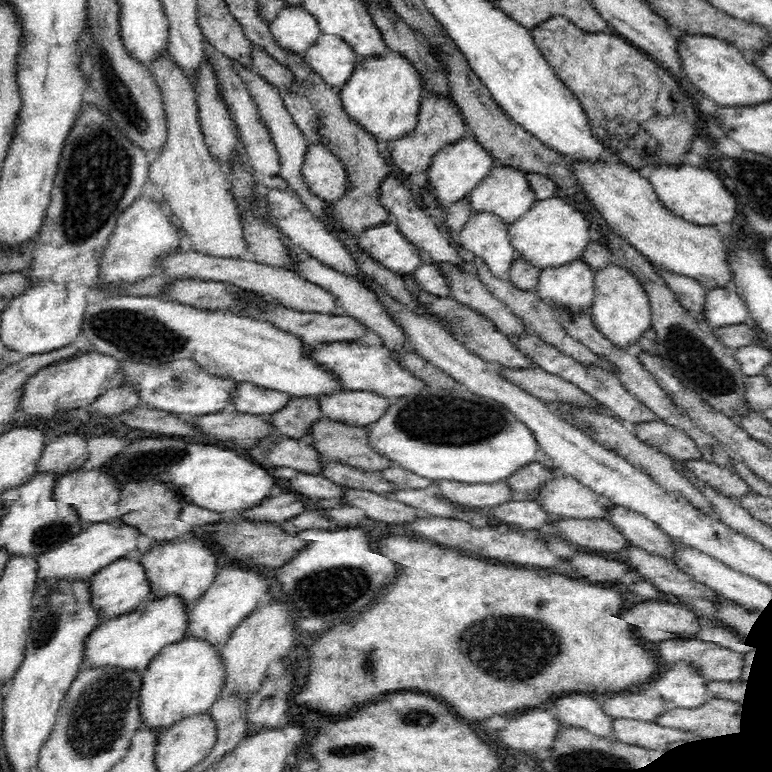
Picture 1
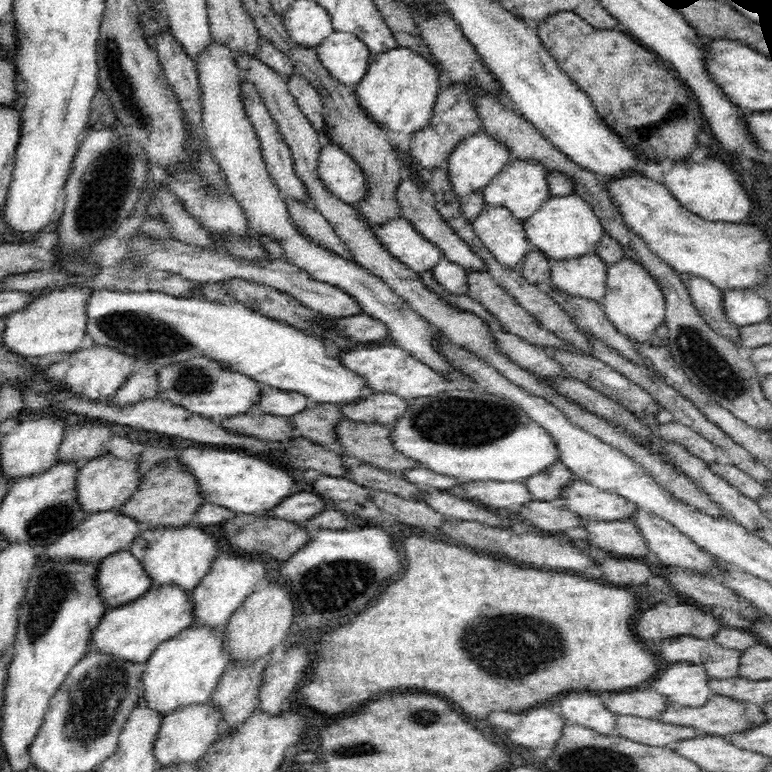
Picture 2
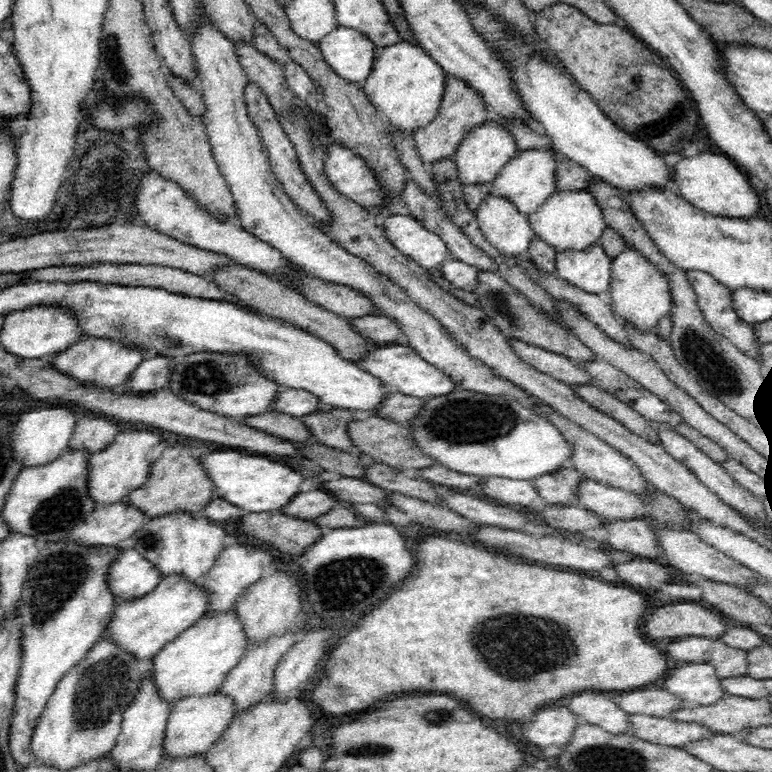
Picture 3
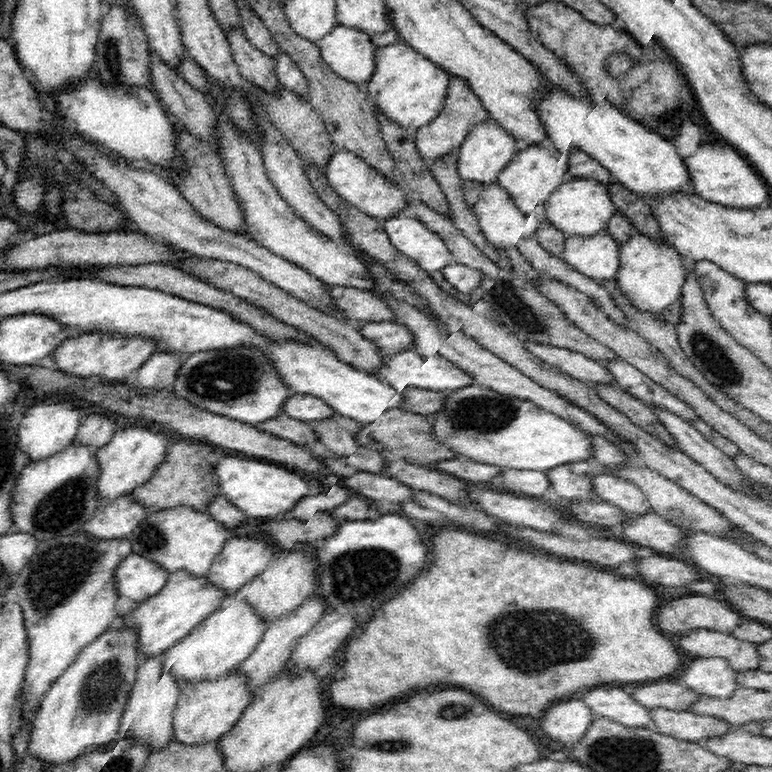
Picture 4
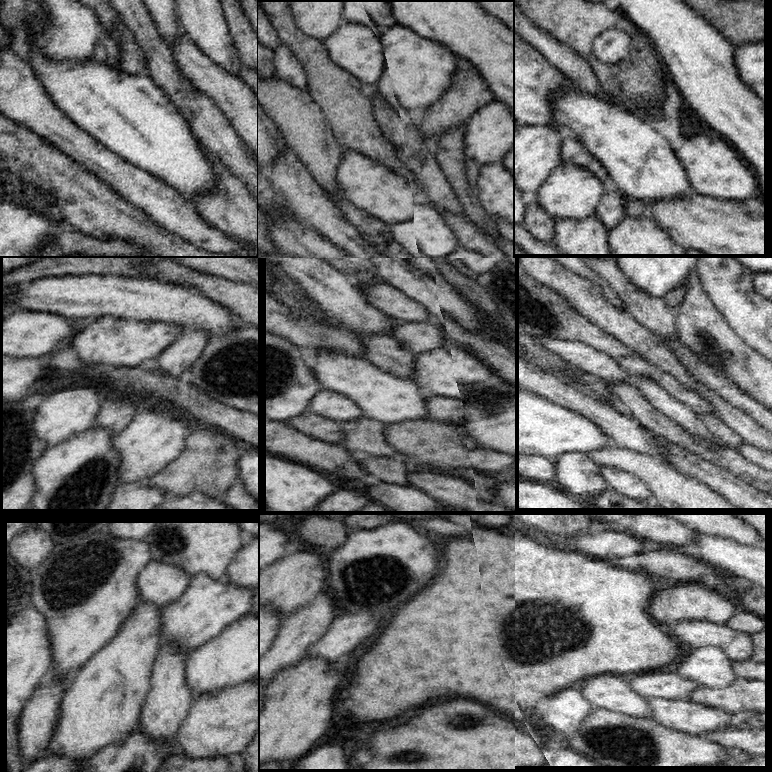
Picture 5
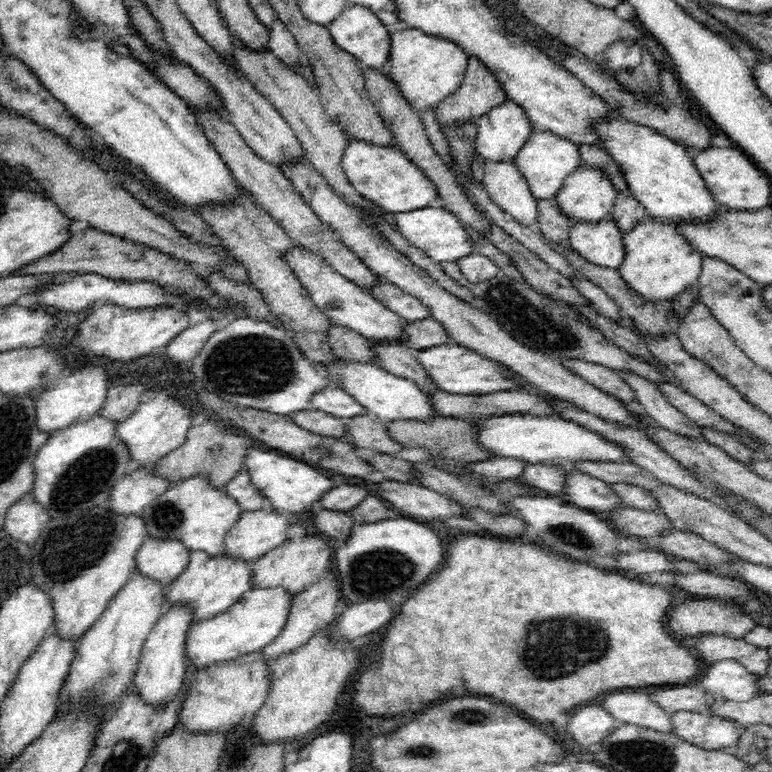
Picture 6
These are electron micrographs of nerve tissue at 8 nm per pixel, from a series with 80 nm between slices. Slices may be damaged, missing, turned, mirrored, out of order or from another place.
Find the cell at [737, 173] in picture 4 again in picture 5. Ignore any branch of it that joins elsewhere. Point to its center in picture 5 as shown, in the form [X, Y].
[714, 170]

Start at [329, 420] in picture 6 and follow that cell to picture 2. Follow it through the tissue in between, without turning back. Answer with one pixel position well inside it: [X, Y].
[259, 426]

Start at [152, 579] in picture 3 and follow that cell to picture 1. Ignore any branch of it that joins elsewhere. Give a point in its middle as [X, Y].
[124, 586]

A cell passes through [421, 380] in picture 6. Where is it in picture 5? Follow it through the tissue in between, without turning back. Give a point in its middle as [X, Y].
[387, 353]

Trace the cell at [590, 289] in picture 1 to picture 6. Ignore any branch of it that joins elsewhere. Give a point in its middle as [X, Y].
[602, 243]

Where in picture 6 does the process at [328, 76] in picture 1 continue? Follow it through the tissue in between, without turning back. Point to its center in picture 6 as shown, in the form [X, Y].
[359, 31]

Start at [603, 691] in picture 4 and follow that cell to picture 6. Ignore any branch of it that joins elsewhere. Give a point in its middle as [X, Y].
[629, 708]

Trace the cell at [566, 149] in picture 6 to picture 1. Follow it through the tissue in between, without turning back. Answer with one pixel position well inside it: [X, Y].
[506, 191]

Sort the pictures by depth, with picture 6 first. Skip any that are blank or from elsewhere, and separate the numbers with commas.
6, 5, 4, 3, 2, 1

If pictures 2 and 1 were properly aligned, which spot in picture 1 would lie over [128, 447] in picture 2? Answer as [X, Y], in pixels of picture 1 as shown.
[119, 445]

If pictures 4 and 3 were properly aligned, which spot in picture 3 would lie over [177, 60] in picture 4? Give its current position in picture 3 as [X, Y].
[181, 54]

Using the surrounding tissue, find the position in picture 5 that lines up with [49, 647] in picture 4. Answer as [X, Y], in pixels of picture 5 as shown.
[62, 657]

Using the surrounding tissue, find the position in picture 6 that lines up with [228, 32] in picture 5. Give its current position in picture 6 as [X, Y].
[226, 26]

